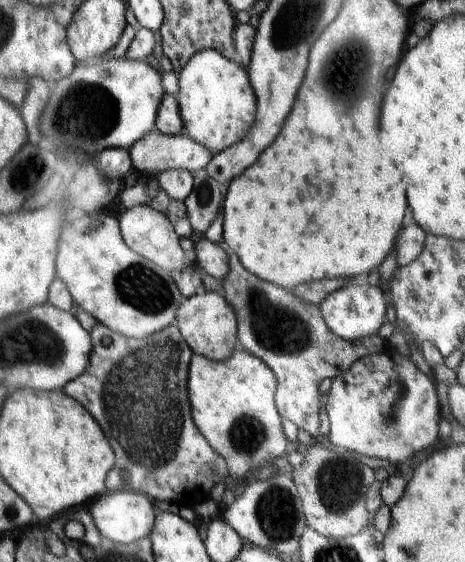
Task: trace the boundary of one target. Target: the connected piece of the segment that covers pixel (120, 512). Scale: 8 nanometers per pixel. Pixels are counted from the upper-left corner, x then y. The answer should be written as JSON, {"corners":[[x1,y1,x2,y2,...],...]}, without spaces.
{"corners":[[128,488,118,491,107,491,97,497,89,508,96,528,104,538,109,538,112,542,130,544,136,540,148,538,154,522,154,502]]}

